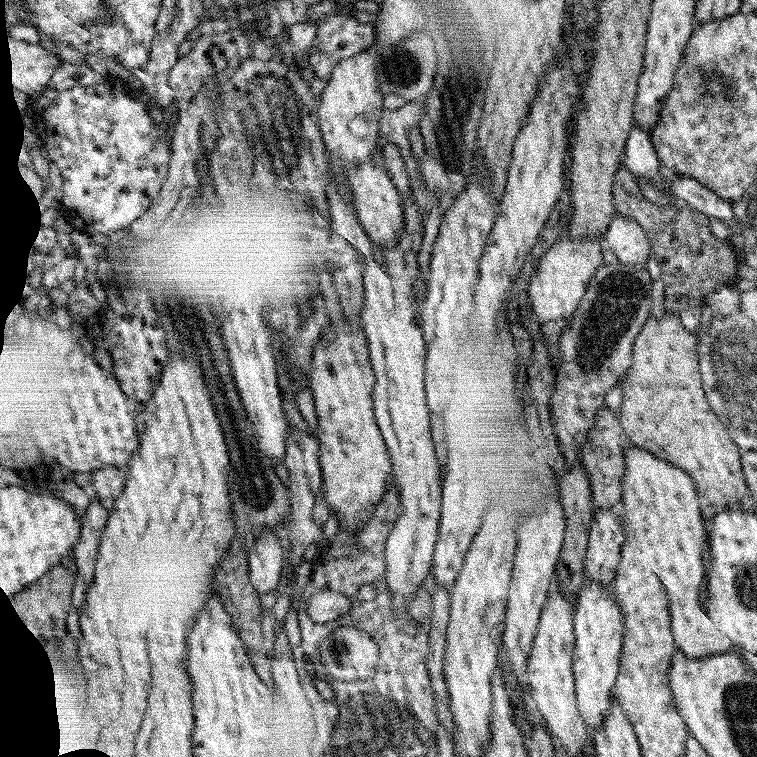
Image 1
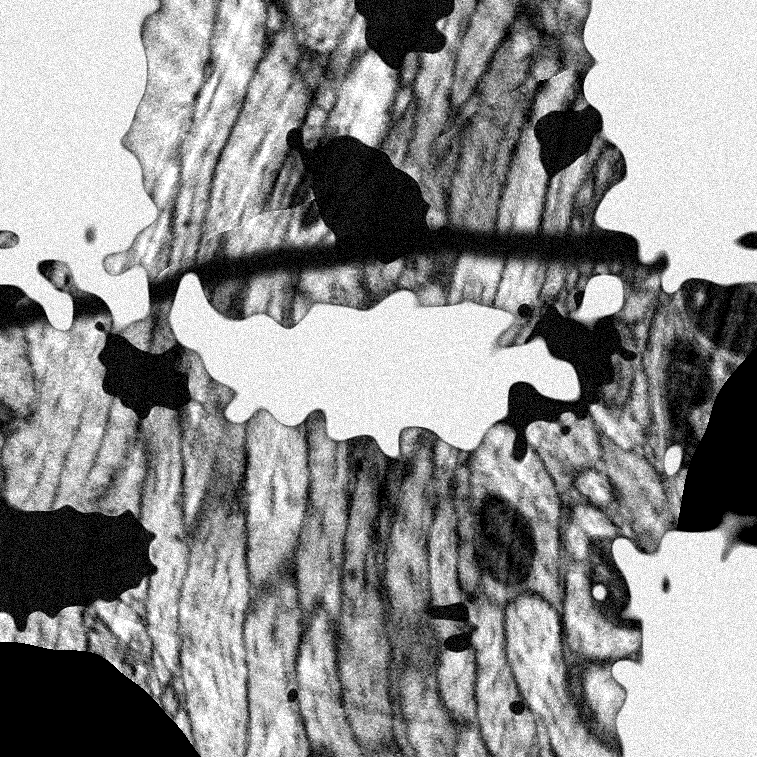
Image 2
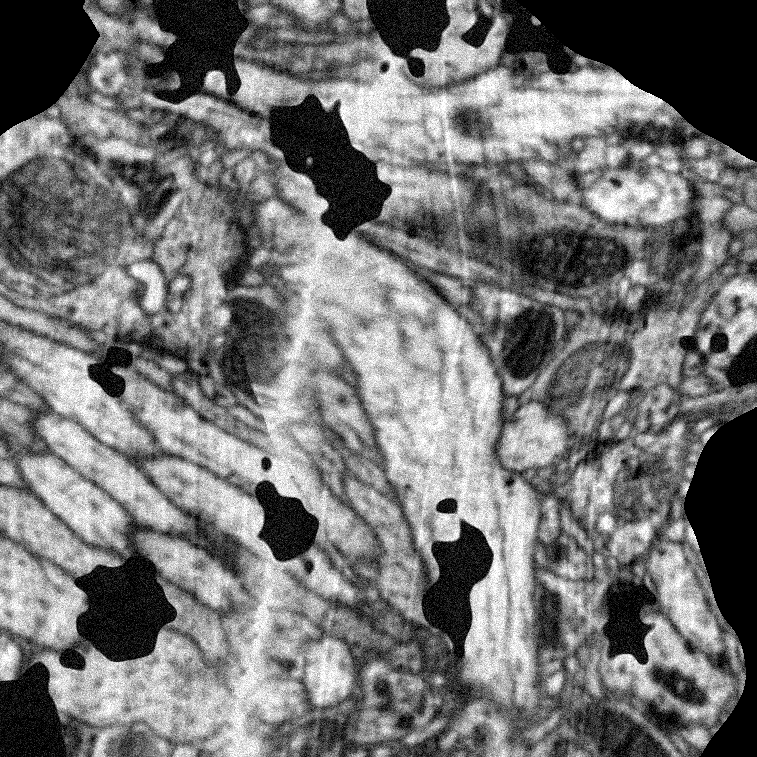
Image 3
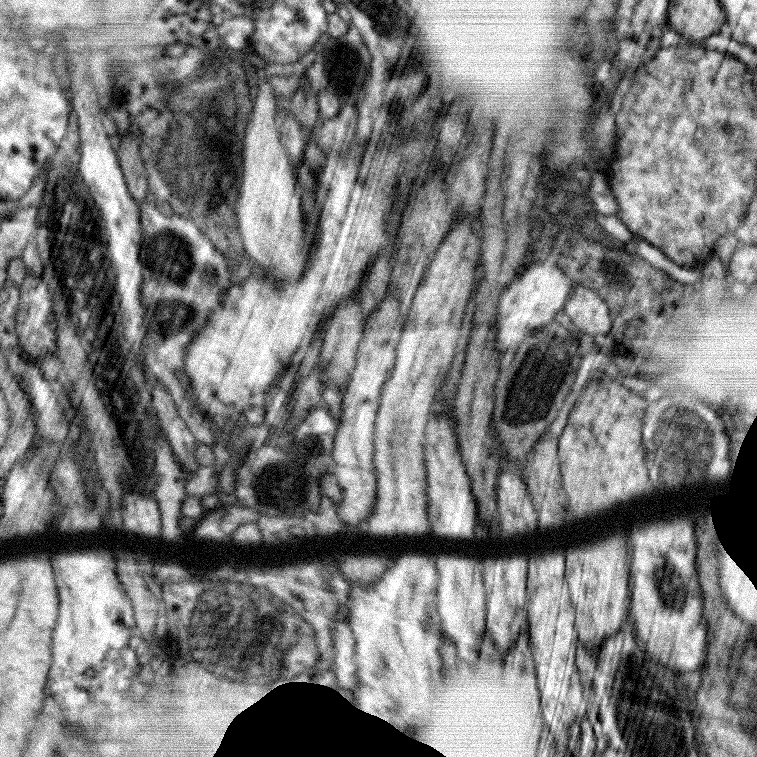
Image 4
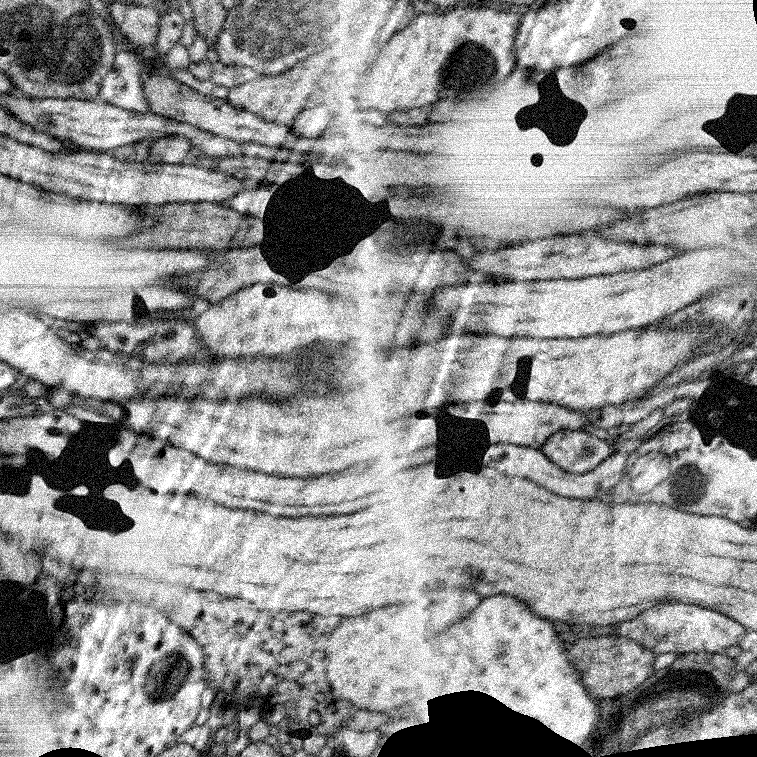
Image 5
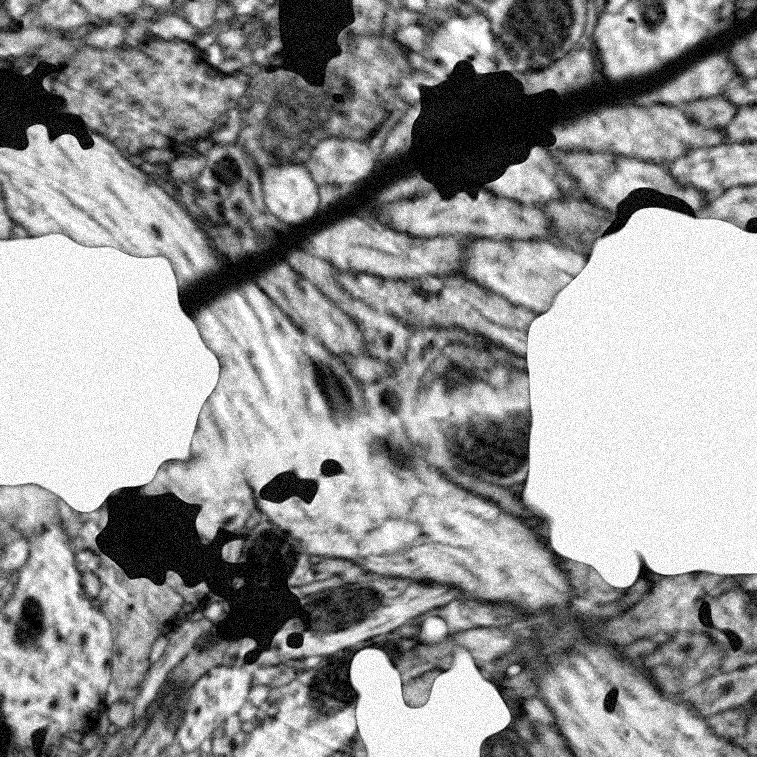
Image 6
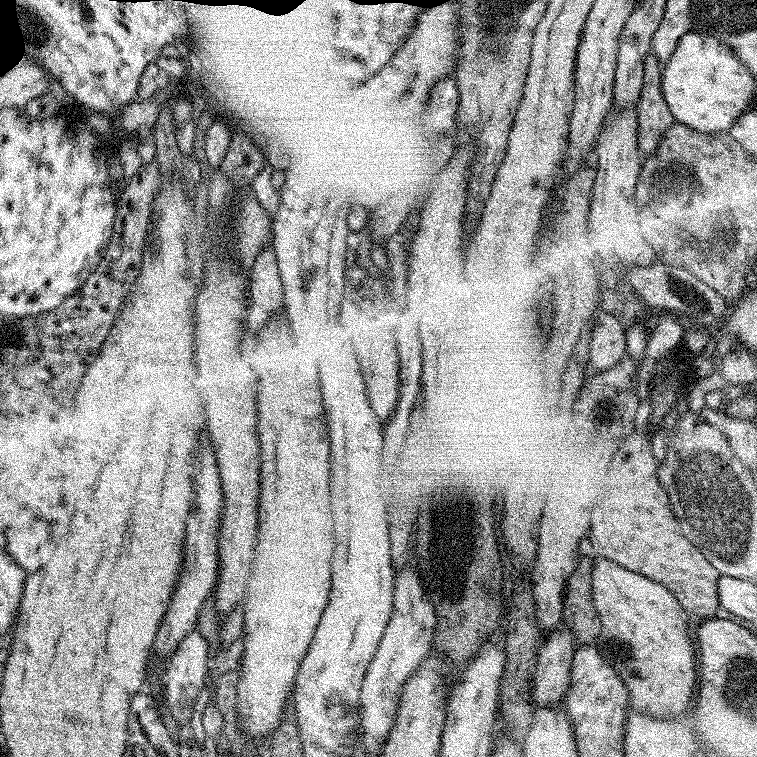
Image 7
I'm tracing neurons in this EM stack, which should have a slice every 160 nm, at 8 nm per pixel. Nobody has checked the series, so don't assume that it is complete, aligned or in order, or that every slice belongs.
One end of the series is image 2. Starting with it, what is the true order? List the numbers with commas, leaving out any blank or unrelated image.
2, 5, 7, 1, 4, 3, 6

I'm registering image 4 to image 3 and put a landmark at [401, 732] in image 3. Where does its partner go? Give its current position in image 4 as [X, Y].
[585, 199]

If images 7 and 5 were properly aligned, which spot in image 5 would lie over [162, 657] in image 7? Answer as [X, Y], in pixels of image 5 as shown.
[552, 477]

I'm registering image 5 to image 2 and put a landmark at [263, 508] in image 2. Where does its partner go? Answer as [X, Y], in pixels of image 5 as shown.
[472, 331]

